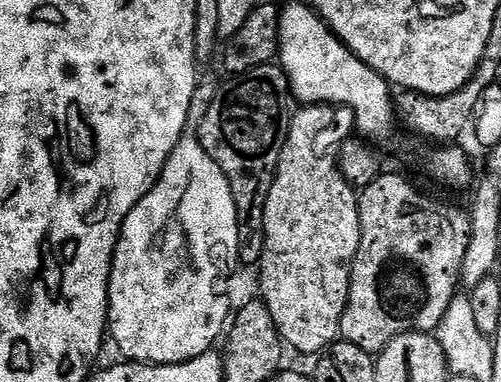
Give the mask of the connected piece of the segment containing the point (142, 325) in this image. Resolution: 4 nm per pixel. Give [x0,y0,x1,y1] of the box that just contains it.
[107,134,240,364]

